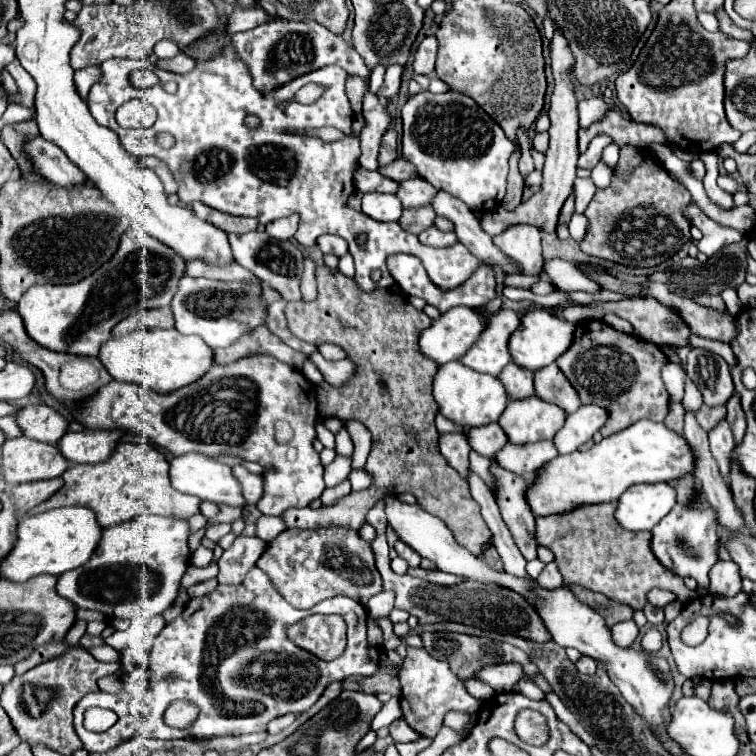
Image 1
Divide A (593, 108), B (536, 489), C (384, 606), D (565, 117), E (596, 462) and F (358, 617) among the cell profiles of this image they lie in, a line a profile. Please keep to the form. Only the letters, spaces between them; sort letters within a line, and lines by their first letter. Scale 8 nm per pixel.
A
B E
C
D
F

